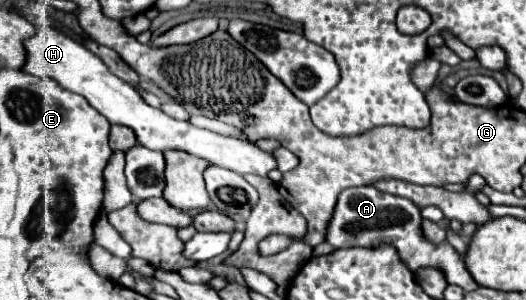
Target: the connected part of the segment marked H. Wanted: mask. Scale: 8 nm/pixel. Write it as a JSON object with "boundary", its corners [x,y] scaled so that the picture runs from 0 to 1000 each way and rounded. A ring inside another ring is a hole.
{"boundary":[[[76,87],[68,120],[46,140],[46,160],[53,173],[53,207],[46,220],[46,240],[61,253],[95,253],[103,260],[118,293],[152,313],[167,333],[167,347],[186,367],[209,413],[232,413],[255,433],[262,473],[285,500],[316,507],[316,500],[342,500],[357,507],[365,520],[388,527],[407,553],[433,560],[452,580],[487,580],[487,587],[506,587],[513,567],[525,560],[525,533],[517,513],[498,507],[487,493],[479,473],[460,473],[452,460],[433,460],[418,453],[399,433],[373,427],[361,407],[342,407],[335,393],[323,393],[312,380],[304,360],[289,360],[274,340],[266,307],[240,280],[236,267],[221,260],[205,220],[175,180],[163,153],[144,147],[137,127],[125,113],[110,107],[99,87]]]}

